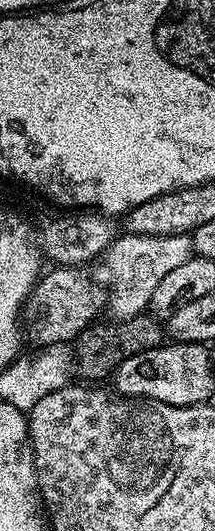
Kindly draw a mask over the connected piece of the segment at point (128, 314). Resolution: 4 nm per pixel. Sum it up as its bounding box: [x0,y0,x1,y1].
[105,233,193,322]

